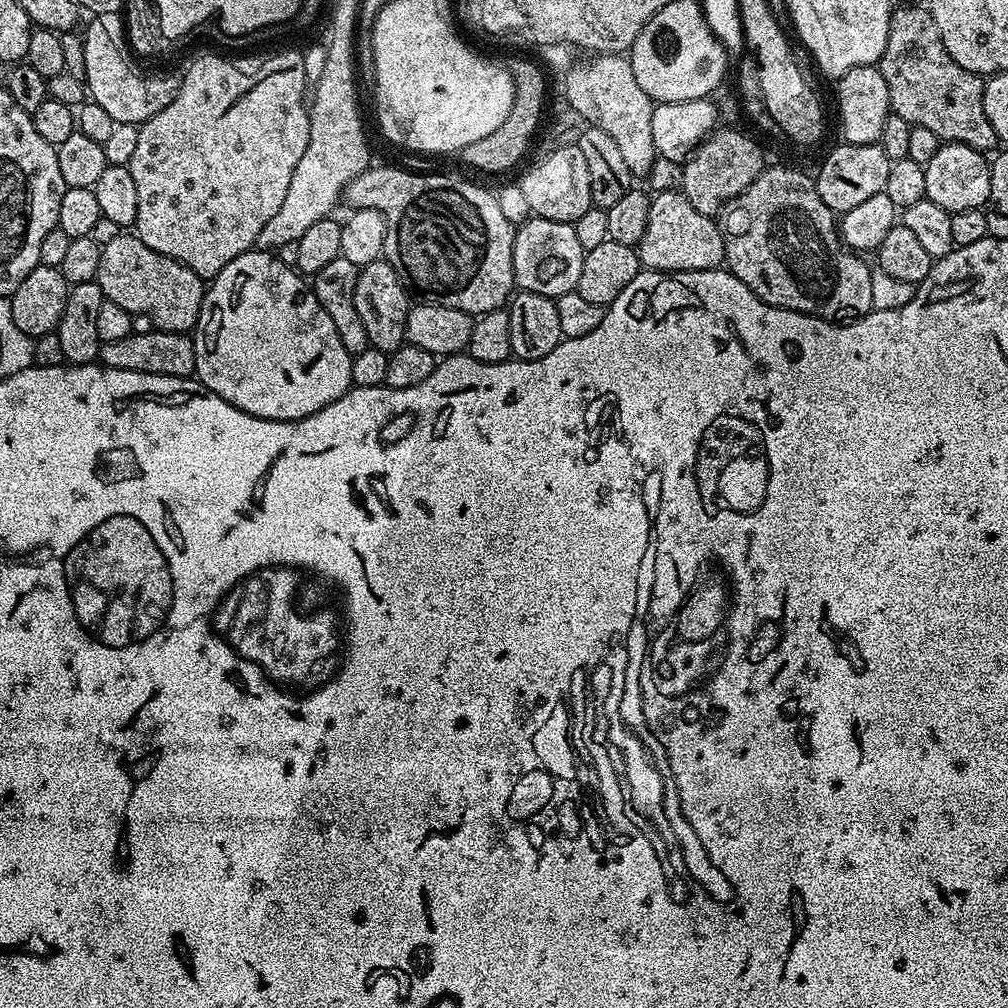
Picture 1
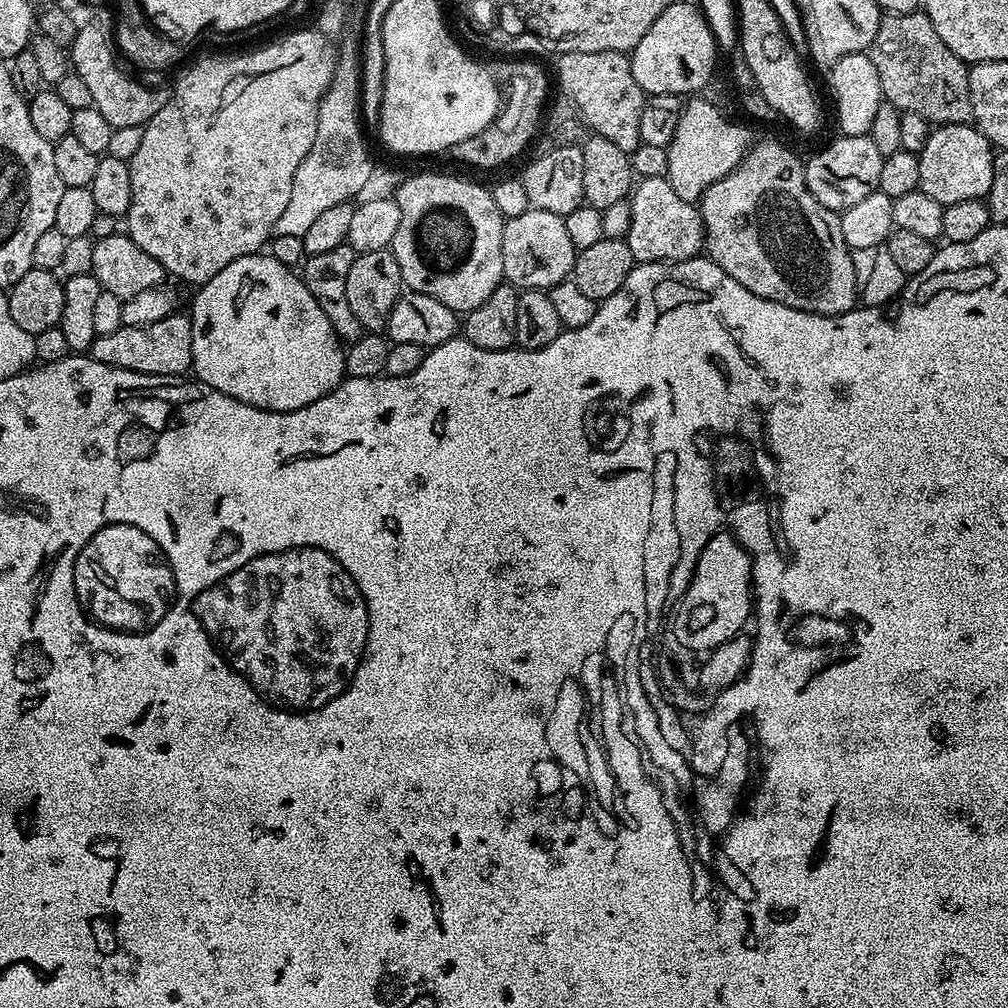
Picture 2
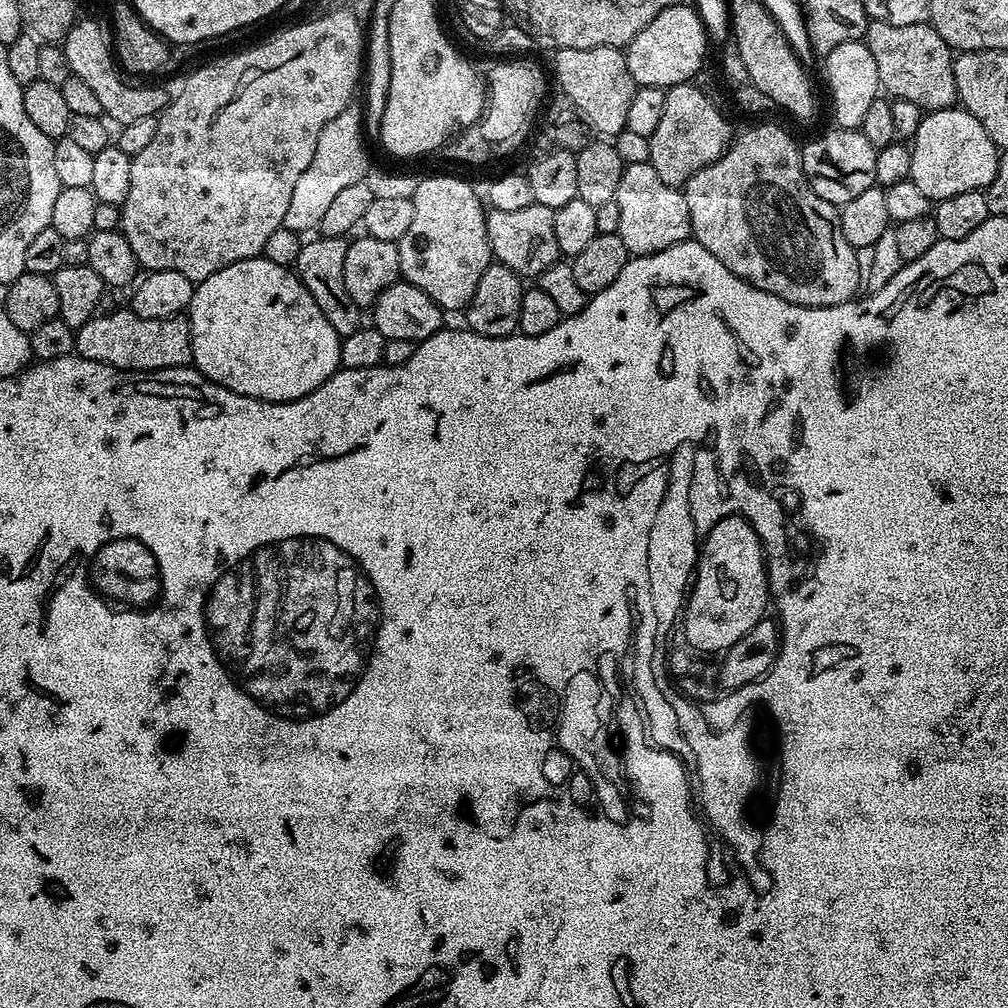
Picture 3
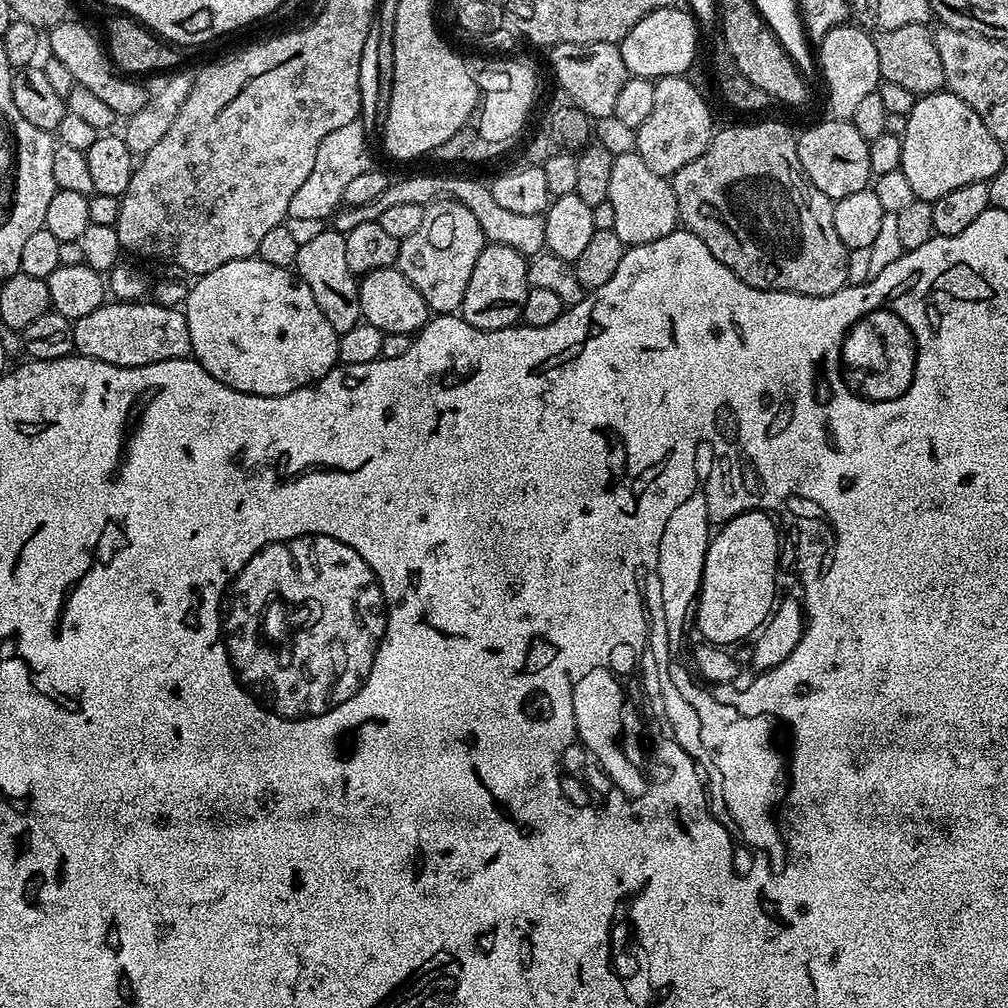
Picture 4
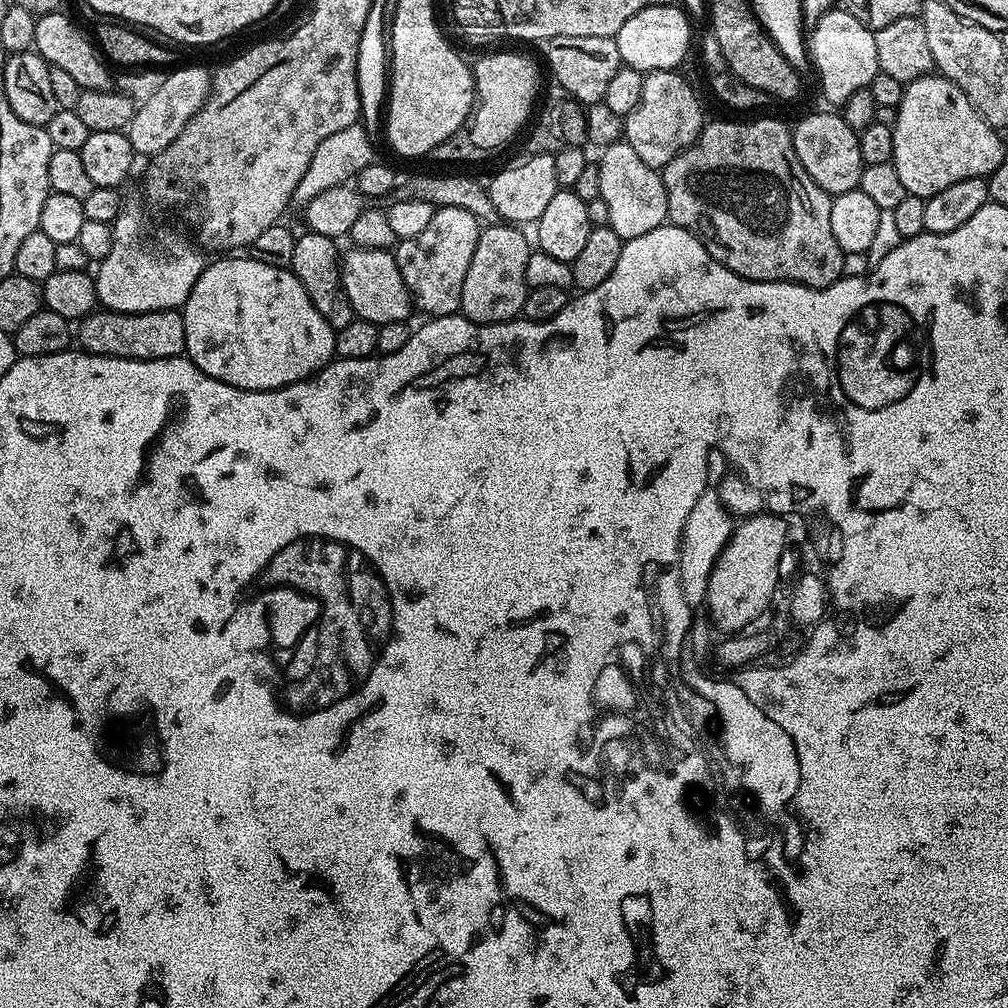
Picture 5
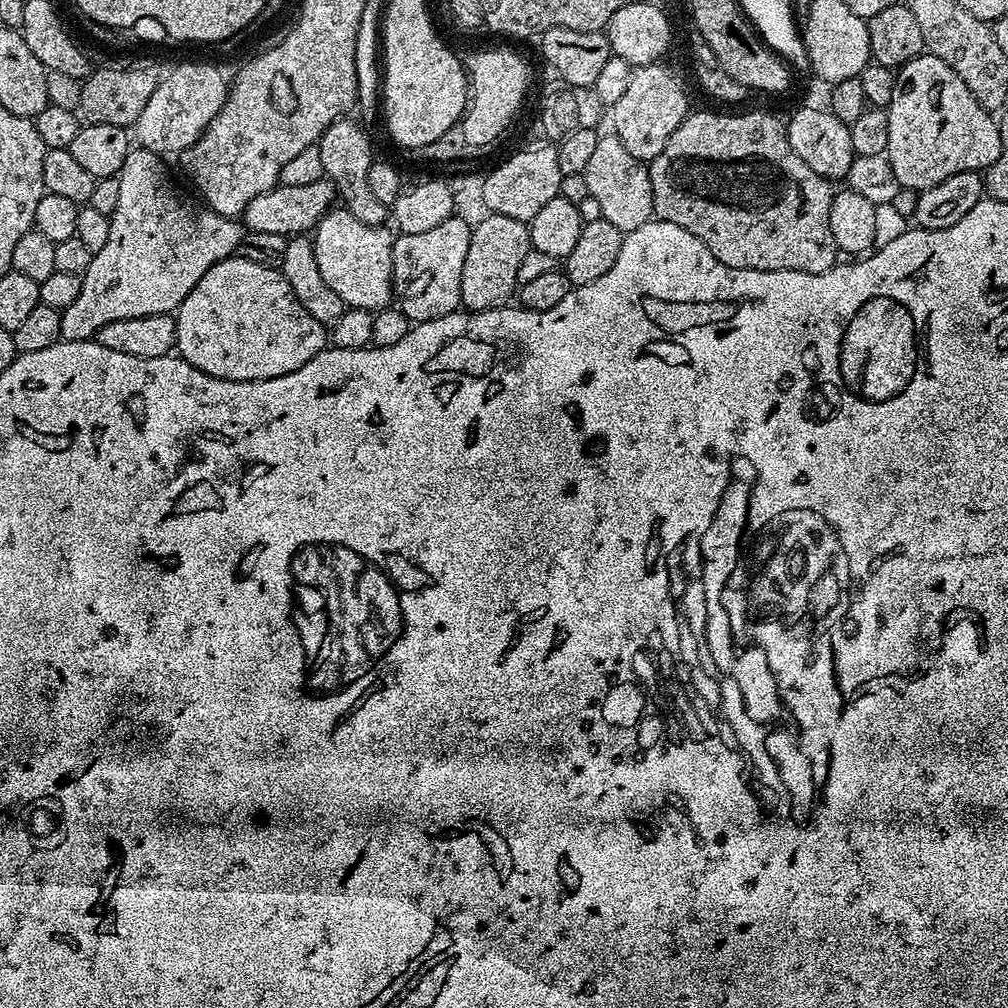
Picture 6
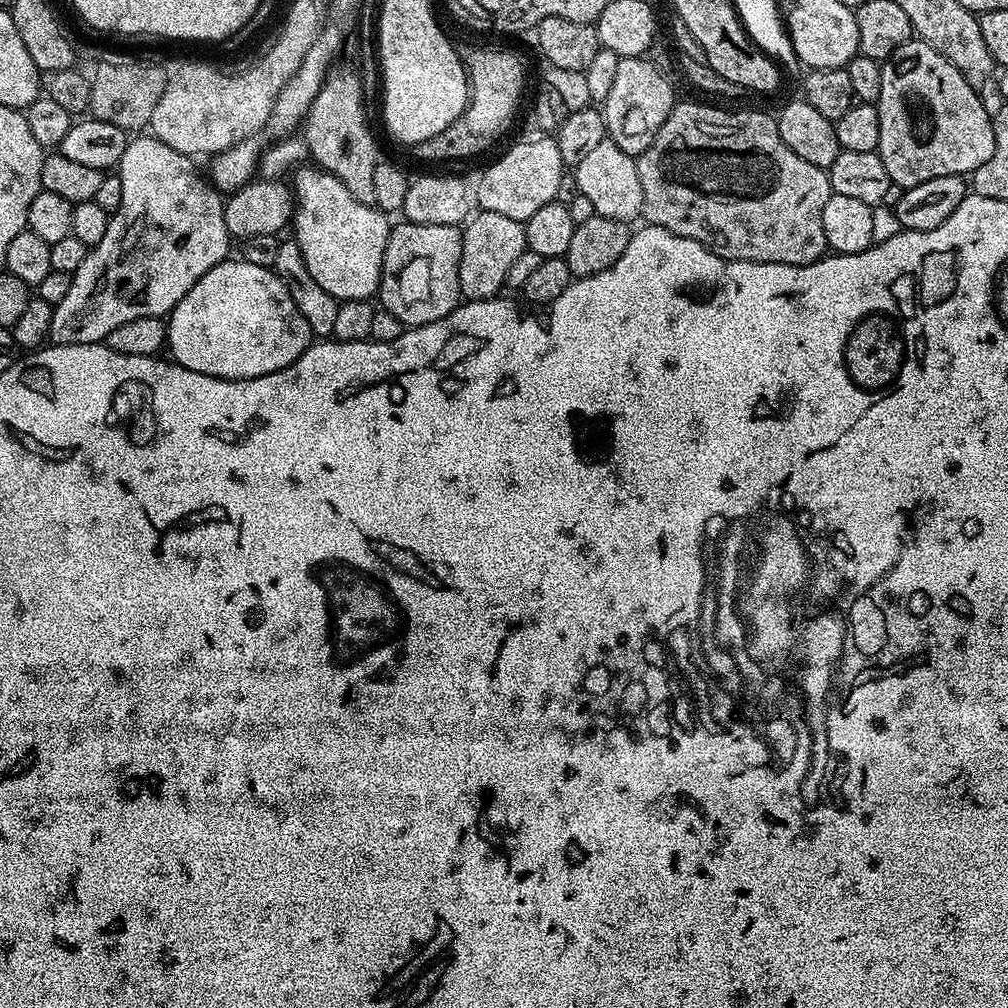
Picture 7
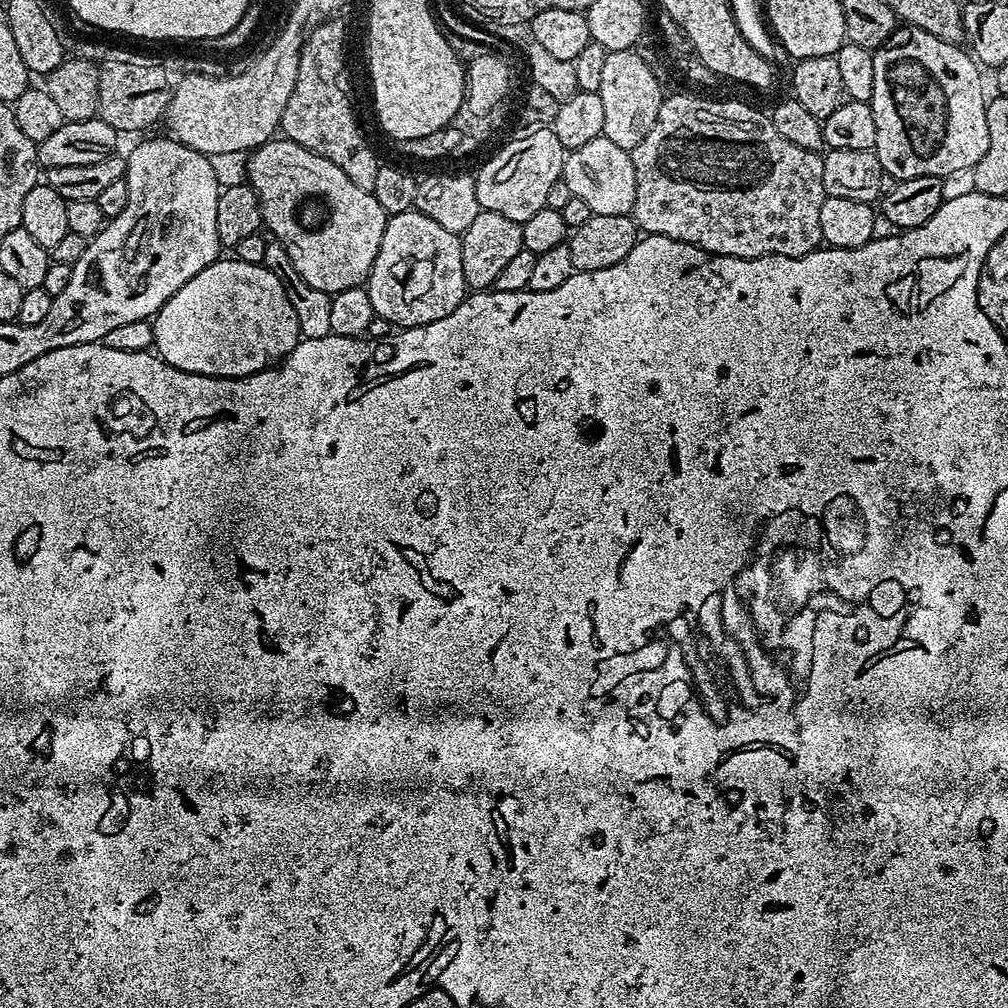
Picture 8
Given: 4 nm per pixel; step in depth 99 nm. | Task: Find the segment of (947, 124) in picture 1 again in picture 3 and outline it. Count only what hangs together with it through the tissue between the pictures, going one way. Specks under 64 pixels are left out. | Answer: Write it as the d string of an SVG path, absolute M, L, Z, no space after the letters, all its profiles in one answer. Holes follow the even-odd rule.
M872 20L868 25L866 43L874 62L878 62L880 87L889 97L914 102L925 113L951 108L957 103L954 82L953 49L938 34L931 23L914 26L890 26L886 22Z

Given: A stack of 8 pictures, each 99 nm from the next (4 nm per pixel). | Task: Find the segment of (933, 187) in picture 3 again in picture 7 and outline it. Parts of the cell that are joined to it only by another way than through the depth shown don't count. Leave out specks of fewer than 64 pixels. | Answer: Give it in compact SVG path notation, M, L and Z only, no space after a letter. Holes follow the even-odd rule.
M907 40L881 63L882 94L876 99L880 157L892 182L913 188L930 178L970 174L994 154L994 130L989 109L984 109L977 89L934 46L925 40Z

